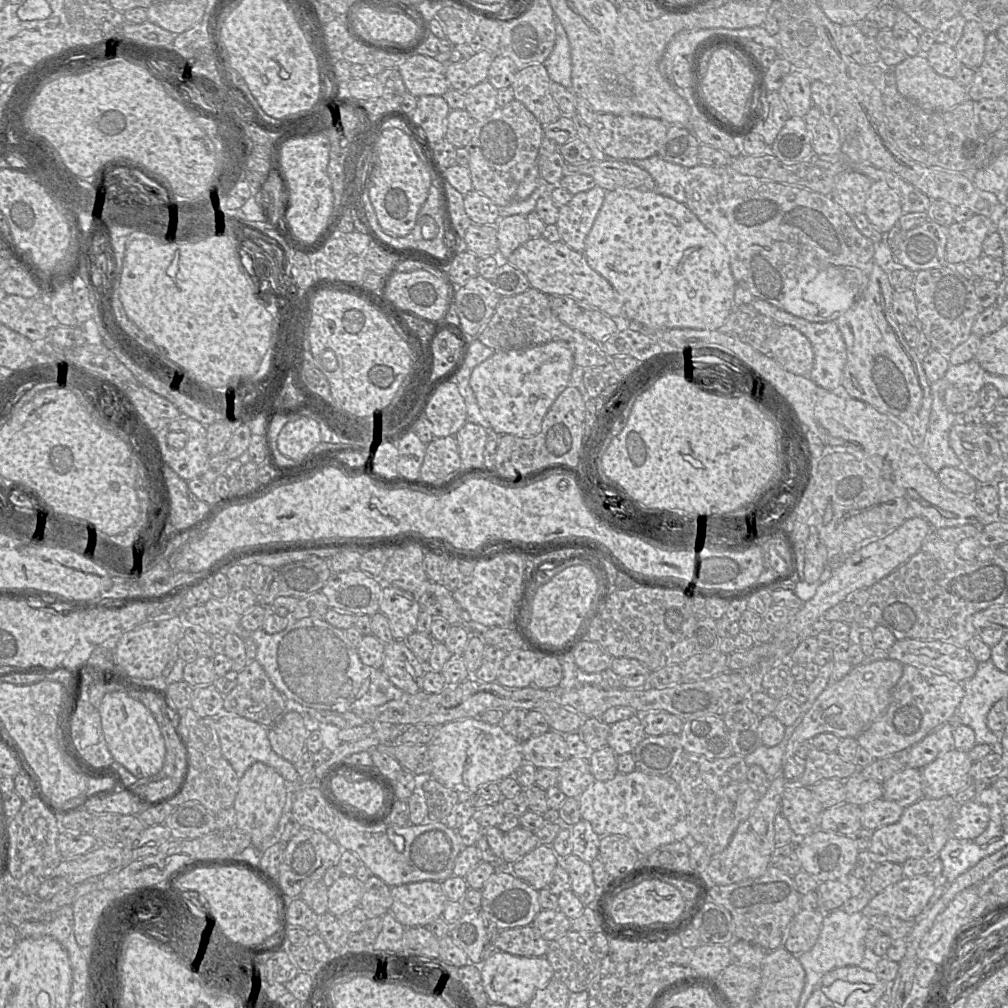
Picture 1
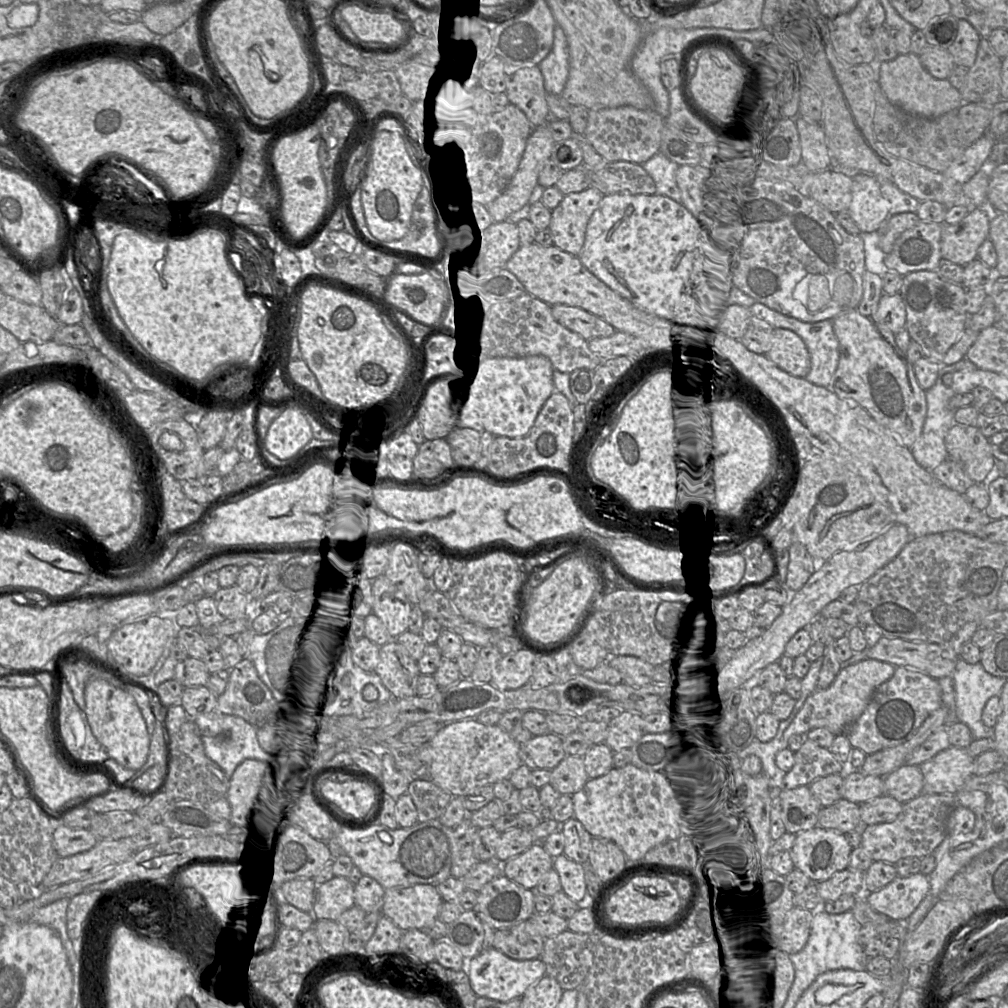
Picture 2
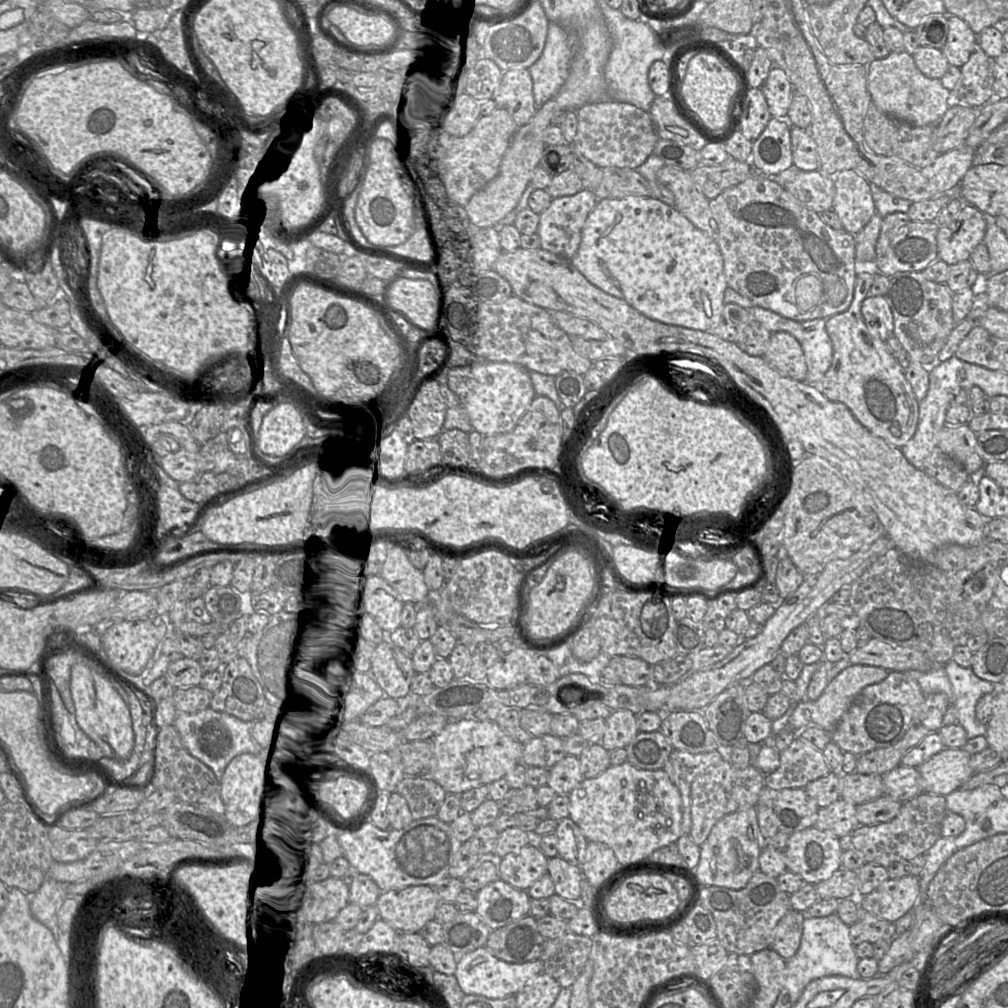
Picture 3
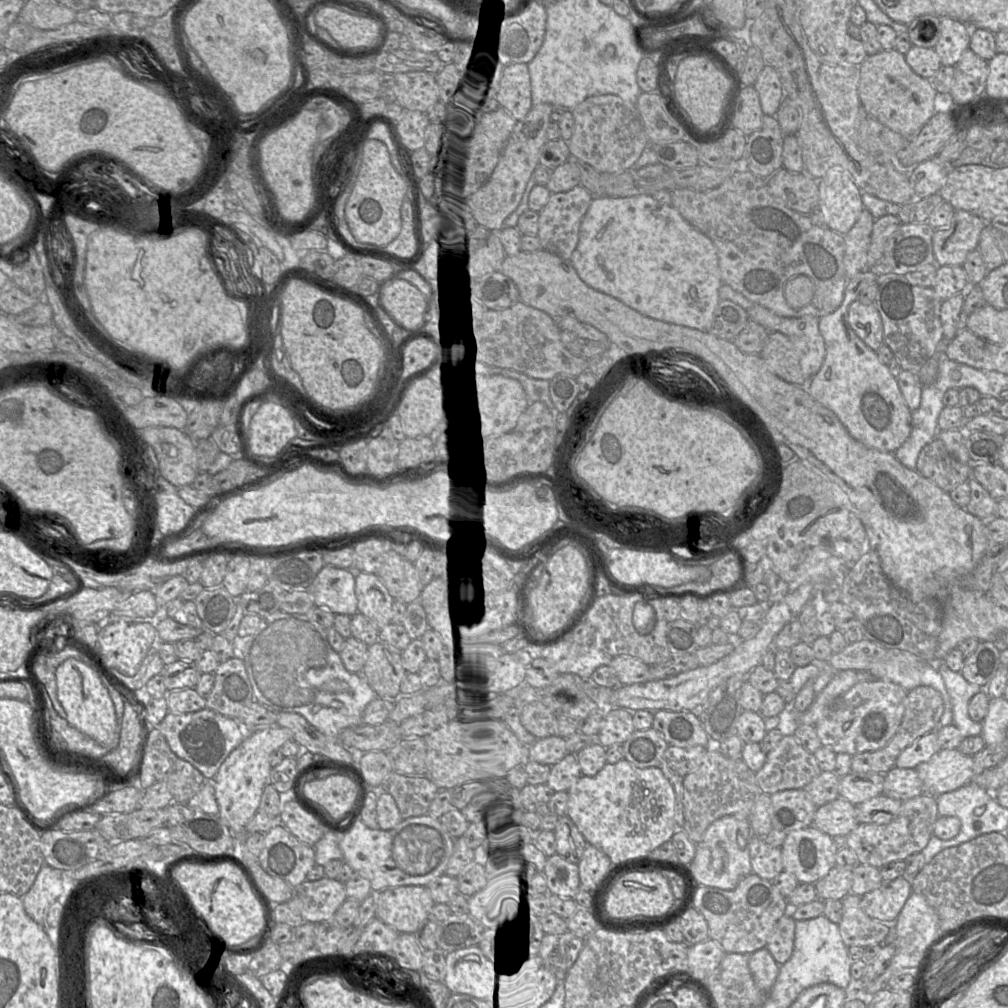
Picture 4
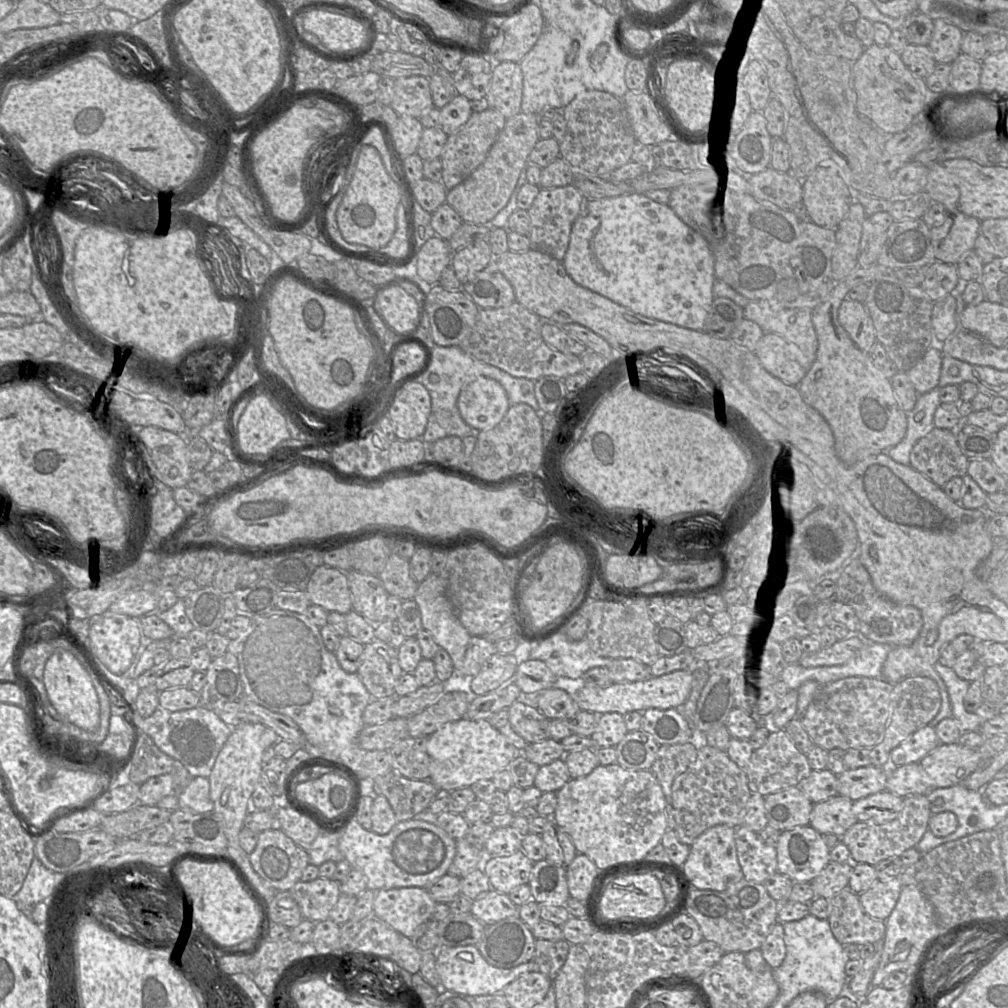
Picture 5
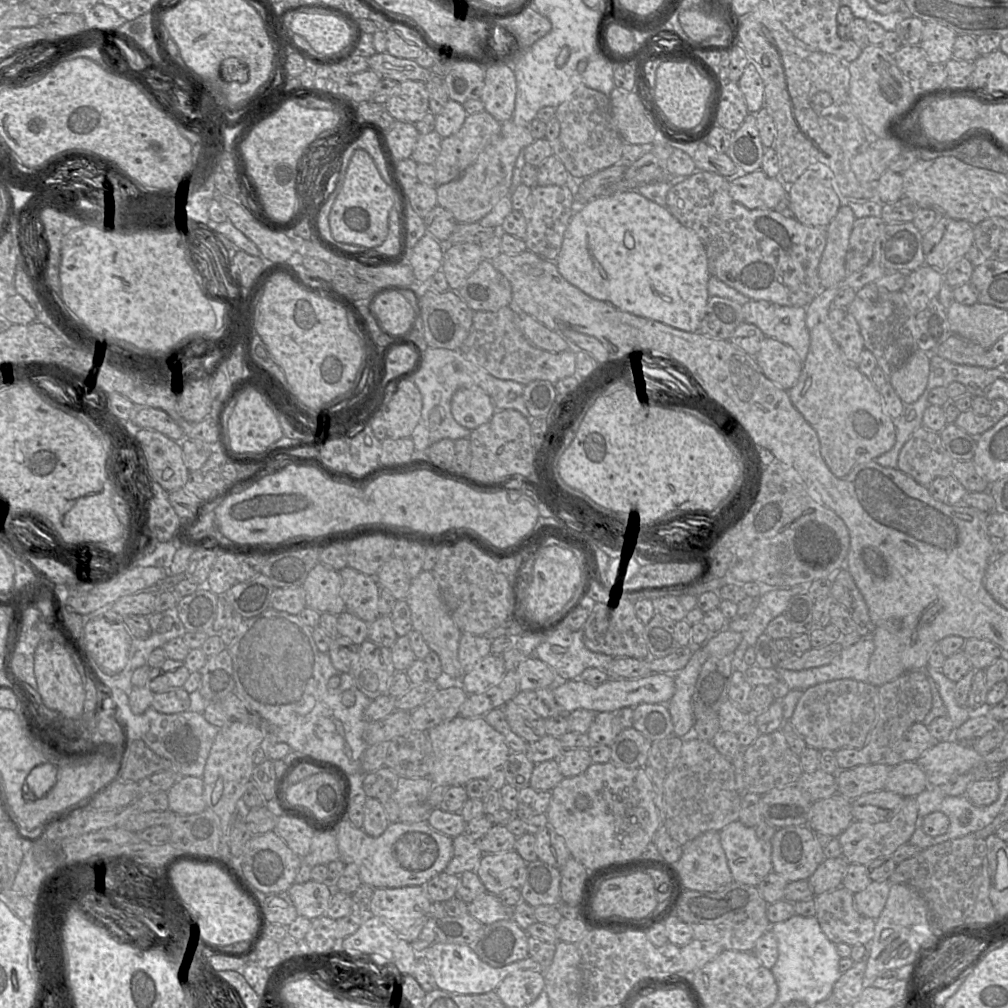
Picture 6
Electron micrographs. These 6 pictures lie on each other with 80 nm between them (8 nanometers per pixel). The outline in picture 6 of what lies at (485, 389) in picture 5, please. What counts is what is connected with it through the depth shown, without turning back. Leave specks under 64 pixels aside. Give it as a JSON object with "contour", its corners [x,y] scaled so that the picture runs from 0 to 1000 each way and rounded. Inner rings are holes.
{"contour":[[[474,383],[458,384],[448,393],[450,416],[465,427],[484,419],[493,408],[485,392]]]}

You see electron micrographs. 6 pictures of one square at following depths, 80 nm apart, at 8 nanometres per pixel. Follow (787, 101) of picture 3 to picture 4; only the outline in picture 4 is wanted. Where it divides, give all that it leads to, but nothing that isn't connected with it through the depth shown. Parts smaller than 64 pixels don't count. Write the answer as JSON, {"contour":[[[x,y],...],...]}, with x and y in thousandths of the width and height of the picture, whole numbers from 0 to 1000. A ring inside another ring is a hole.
{"contour":[[[759,65],[747,86],[753,93],[757,112],[769,115],[777,97],[777,85],[771,70],[765,65]]]}

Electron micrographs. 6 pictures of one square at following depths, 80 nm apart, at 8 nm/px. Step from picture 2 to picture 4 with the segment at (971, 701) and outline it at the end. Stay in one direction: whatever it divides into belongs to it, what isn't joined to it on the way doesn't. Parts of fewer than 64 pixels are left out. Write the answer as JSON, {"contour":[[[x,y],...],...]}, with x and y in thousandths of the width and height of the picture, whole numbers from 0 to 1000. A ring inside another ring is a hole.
{"contour":[[[938,657],[931,658],[931,665],[935,670],[945,699],[945,718],[953,725],[955,731],[973,729],[974,716],[965,714],[960,707],[963,692],[975,682],[960,677],[953,667],[943,665]]]}

